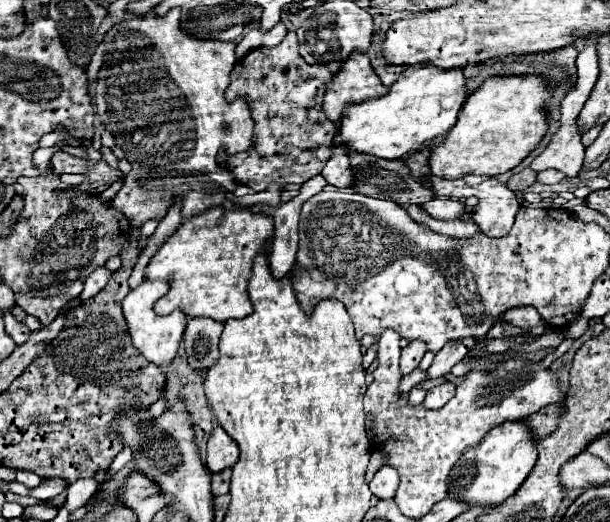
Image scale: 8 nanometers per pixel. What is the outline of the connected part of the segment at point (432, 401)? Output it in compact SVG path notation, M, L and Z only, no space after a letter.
M447 381L447 383L437 385L437 387L427 391L423 407L425 409L441 409L453 395L455 395L455 385L451 381Z

